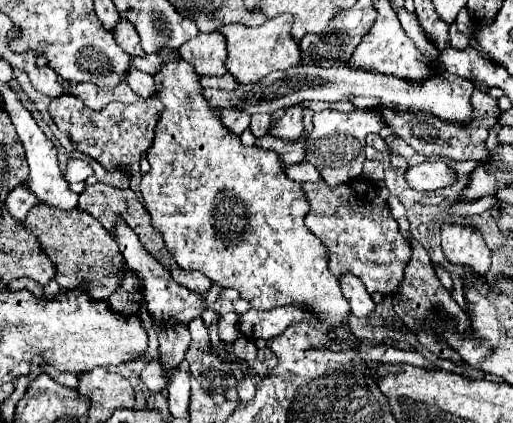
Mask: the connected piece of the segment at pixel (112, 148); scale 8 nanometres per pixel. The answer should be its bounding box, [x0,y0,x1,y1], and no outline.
[48,95,164,177]

